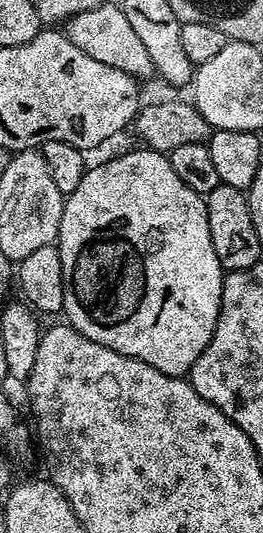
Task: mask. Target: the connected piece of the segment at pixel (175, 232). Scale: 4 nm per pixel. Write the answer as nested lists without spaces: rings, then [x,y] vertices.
[[[137,146],[134,152],[125,152],[106,164],[97,164],[94,168],[93,165],[86,167],[83,182],[79,182],[79,186],[75,186],[75,190],[71,190],[71,194],[65,197],[56,246],[59,250],[59,262],[63,262],[63,316],[71,327],[91,338],[91,342],[99,342],[99,346],[107,346],[119,354],[139,358],[147,362],[147,366],[155,366],[155,370],[168,376],[184,377],[191,371],[195,366],[195,358],[199,358],[199,354],[207,350],[211,334],[215,334],[221,309],[223,269],[219,258],[215,258],[215,246],[211,246],[211,226],[207,222],[205,198],[191,190],[191,186],[187,186],[187,182],[183,182],[183,178],[175,174],[166,153]]]

